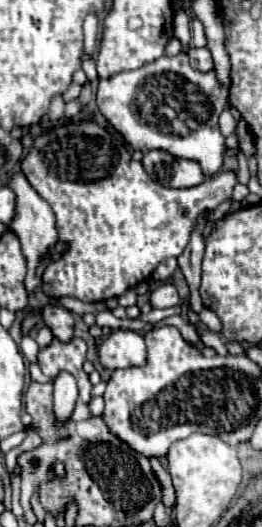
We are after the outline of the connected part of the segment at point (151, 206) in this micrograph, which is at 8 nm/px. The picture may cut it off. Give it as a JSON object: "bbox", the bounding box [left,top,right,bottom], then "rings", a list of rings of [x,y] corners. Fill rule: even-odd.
{"bbox":[21,121,237,303],"rings":[[[91,121],[69,123],[69,125],[65,125],[65,127],[51,129],[49,133],[37,137],[33,149],[31,149],[29,155],[23,159],[21,169],[23,169],[23,175],[27,177],[27,181],[35,187],[35,191],[37,191],[37,193],[51,205],[51,209],[55,211],[55,215],[57,215],[57,229],[59,229],[59,241],[69,243],[69,249],[65,251],[65,255],[63,255],[57,263],[51,263],[51,265],[45,269],[43,279],[41,279],[43,293],[45,293],[47,297],[51,297],[51,299],[75,297],[75,299],[85,301],[85,303],[97,303],[97,301],[107,301],[107,299],[111,299],[111,297],[121,297],[127,289],[139,285],[139,283],[145,281],[145,279],[149,279],[151,273],[155,271],[155,267],[157,267],[163,259],[167,259],[167,257],[179,257],[179,255],[183,253],[183,249],[187,247],[189,239],[191,239],[191,231],[193,231],[197,219],[199,219],[205,211],[215,211],[225,199],[229,199],[231,193],[233,193],[233,187],[235,187],[235,183],[237,183],[237,177],[235,177],[233,171],[223,171],[223,173],[219,173],[219,175],[215,175],[215,177],[205,179],[205,183],[201,183],[201,185],[197,185],[197,187],[189,187],[189,189],[171,189],[171,187],[163,187],[163,185],[159,185],[157,181],[153,181],[153,179],[145,173],[145,169],[143,169],[143,165],[141,165],[139,161],[133,161],[133,159],[131,159],[131,153],[129,153],[129,149],[127,149],[123,143],[115,141],[103,127],[99,127],[97,123],[91,123]],[[109,159],[117,159],[115,165],[109,167]]]}

